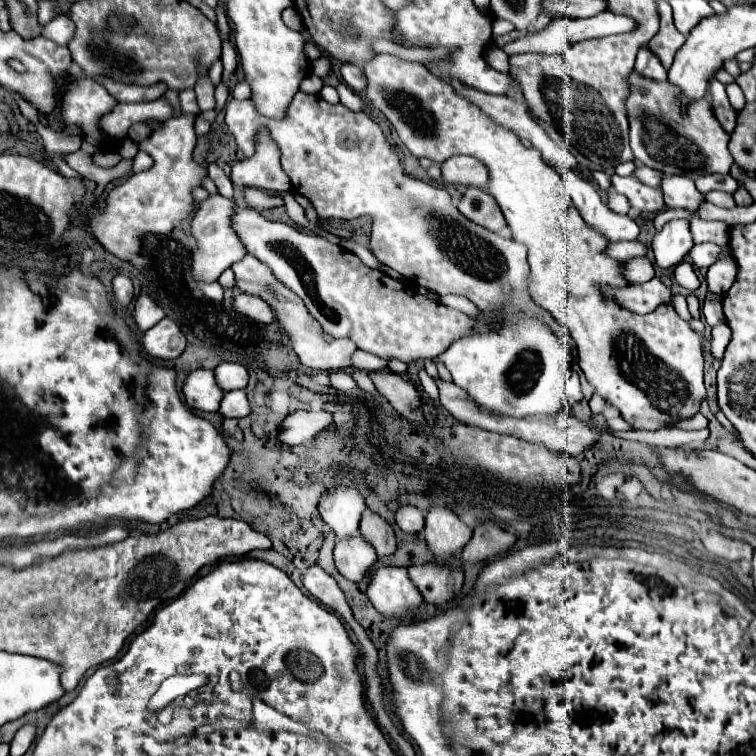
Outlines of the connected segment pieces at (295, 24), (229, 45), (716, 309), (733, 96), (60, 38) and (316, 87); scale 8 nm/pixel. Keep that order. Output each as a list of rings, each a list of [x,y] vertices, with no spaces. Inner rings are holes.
[[[286,8],[286,10],[282,12],[282,20],[284,20],[284,24],[286,24],[288,28],[292,28],[292,30],[296,30],[296,32],[302,32],[302,30],[304,30],[302,18],[300,18],[300,14],[298,14],[294,8]]]
[[[218,32],[220,34],[220,38],[222,38],[222,62],[224,62],[224,82],[228,84],[228,86],[232,86],[232,74],[234,74],[234,70],[236,70],[236,66],[238,66],[238,54],[236,54],[236,46],[234,46],[234,42],[230,40],[230,36],[226,36],[226,34],[222,34],[222,32]]]
[[[706,292],[706,300],[702,304],[702,314],[704,314],[706,324],[710,324],[710,326],[716,326],[718,322],[724,322],[726,318],[722,314],[722,298],[718,294]]]
[[[736,82],[732,84],[726,84],[726,92],[728,92],[728,98],[730,98],[730,104],[736,108],[736,110],[742,110],[746,100],[744,100],[744,94],[740,90],[740,86]]]
[[[58,14],[42,28],[42,36],[60,46],[68,46],[70,38],[74,38],[74,22],[66,14]]]
[[[310,74],[308,78],[304,78],[304,82],[300,84],[300,90],[302,92],[308,92],[308,94],[318,94],[322,90],[322,80],[314,74]]]

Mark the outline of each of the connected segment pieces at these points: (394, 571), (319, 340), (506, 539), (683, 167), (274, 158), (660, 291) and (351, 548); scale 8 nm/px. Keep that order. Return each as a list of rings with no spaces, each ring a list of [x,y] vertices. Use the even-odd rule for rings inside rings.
[[[404,566],[378,568],[368,580],[366,594],[380,614],[396,620],[412,616],[424,604]]]
[[[246,254],[240,262],[236,262],[234,266],[234,274],[236,274],[236,286],[242,290],[242,292],[248,292],[248,294],[256,294],[260,298],[264,298],[276,312],[276,318],[282,326],[282,330],[288,334],[302,366],[310,368],[310,370],[326,370],[326,372],[332,372],[332,370],[344,370],[344,368],[350,368],[352,362],[352,354],[356,350],[356,344],[348,338],[332,338],[328,334],[324,334],[322,326],[310,316],[308,308],[304,306],[304,302],[292,292],[288,290],[282,282],[278,282],[270,268],[266,264],[262,264],[256,256],[252,254]]]
[[[486,522],[474,528],[472,538],[462,548],[462,560],[466,562],[480,562],[488,560],[498,554],[506,554],[516,542],[516,536]]]
[[[632,70],[628,76],[628,100],[626,100],[626,114],[630,124],[630,146],[634,158],[640,164],[646,164],[654,170],[664,174],[680,174],[688,178],[698,178],[714,172],[728,174],[734,162],[728,140],[730,136],[722,130],[720,122],[714,116],[712,104],[706,98],[698,102],[690,102],[688,106],[676,106],[676,97],[680,89],[664,80],[652,82]],[[666,110],[676,110],[676,126],[666,126]]]
[[[262,128],[256,136],[256,152],[252,158],[232,164],[230,180],[244,188],[262,188],[274,192],[288,192],[290,178],[280,166],[280,150]]]
[[[652,278],[644,284],[634,284],[624,290],[608,288],[606,294],[616,298],[620,302],[620,306],[624,306],[636,314],[648,314],[658,304],[668,304],[672,290],[664,282],[660,282],[660,278]]]
[[[358,530],[356,536],[336,542],[334,562],[340,574],[352,582],[360,582],[366,576],[368,568],[376,562],[376,550],[372,550],[372,544]]]

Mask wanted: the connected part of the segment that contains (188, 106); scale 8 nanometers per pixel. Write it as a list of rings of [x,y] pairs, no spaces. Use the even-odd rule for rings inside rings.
[[[192,88],[180,92],[180,104],[182,104],[182,112],[190,112],[190,114],[198,114],[200,112],[200,108],[196,104],[196,94],[194,94]]]

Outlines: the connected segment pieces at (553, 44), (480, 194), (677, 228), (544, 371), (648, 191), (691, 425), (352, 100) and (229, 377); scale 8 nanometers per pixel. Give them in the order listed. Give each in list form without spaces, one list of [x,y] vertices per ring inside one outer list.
[[[600,12],[592,18],[580,18],[580,20],[566,20],[566,18],[556,18],[554,22],[550,22],[544,30],[540,30],[538,34],[528,34],[522,36],[510,44],[506,44],[502,50],[512,56],[512,54],[520,54],[520,52],[540,52],[540,54],[564,54],[572,44],[586,40],[586,38],[604,38],[610,34],[626,34],[636,30],[636,20],[628,18],[624,14],[612,14],[612,12]]]
[[[474,186],[466,188],[464,196],[458,200],[458,210],[472,222],[492,232],[498,232],[502,226],[506,226],[500,206],[484,188],[474,188]]]
[[[670,220],[664,228],[654,236],[652,250],[656,256],[656,264],[660,268],[678,266],[688,250],[692,248],[692,232],[688,220]]]
[[[522,316],[516,322],[504,322],[500,328],[460,338],[446,352],[434,358],[436,364],[446,364],[446,368],[452,374],[452,380],[460,388],[464,388],[482,410],[512,418],[524,418],[528,414],[552,416],[564,412],[564,384],[570,376],[570,360],[572,348],[566,346],[564,340],[560,340],[552,332],[552,328],[548,328],[536,316]]]
[[[614,174],[614,176],[610,178],[610,182],[612,182],[612,188],[614,188],[616,192],[628,196],[632,208],[638,210],[638,212],[658,212],[658,210],[662,210],[662,206],[664,206],[664,200],[662,200],[660,190],[636,182],[634,176],[622,178],[622,176]]]
[[[696,413],[689,419],[681,420],[675,424],[671,424],[670,428],[679,428],[684,430],[700,430],[707,428],[708,420],[701,414]]]
[[[338,84],[338,86],[336,86],[336,90],[338,90],[340,100],[342,100],[342,104],[344,104],[346,108],[350,108],[350,110],[356,110],[356,108],[366,108],[366,106],[364,106],[364,102],[362,102],[362,98],[360,98],[360,96],[356,96],[356,94],[354,94],[348,86]]]
[[[222,362],[214,368],[214,374],[224,392],[246,388],[248,384],[248,368],[238,362]]]

